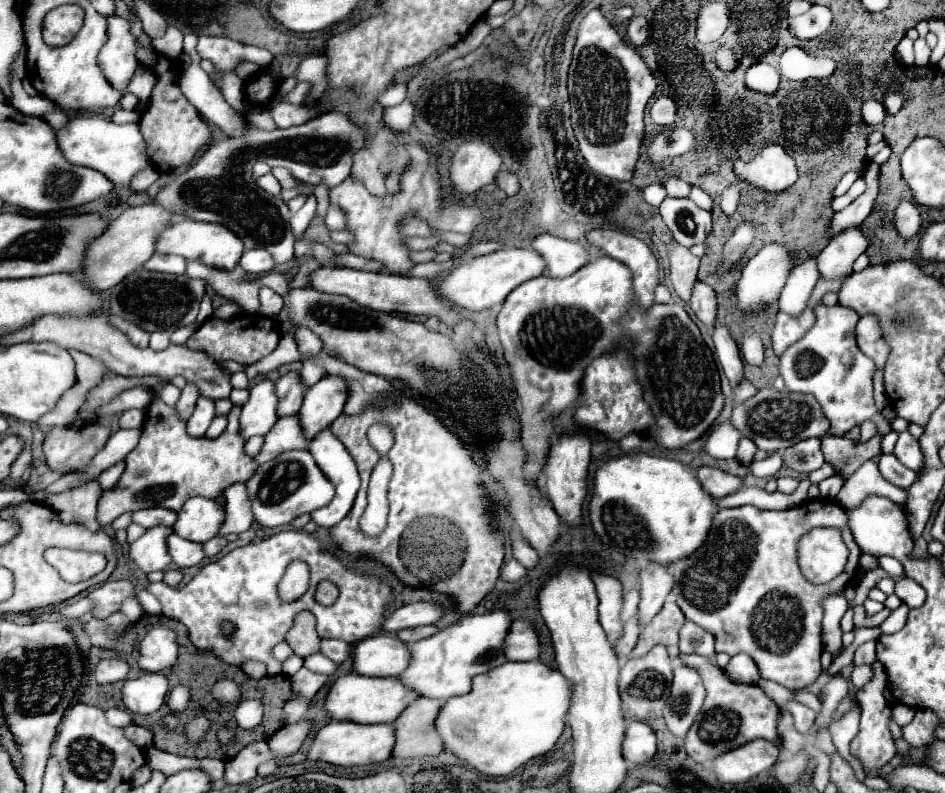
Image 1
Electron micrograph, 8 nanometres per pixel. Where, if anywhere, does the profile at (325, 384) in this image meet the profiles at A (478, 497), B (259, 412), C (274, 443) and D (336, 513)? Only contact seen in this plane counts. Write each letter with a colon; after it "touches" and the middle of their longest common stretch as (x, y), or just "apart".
A: touches (334, 419)
B: apart
C: touches (302, 427)
D: touches (319, 432)

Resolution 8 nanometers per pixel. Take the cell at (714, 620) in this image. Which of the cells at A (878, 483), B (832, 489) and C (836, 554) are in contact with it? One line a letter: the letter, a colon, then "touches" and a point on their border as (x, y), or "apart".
A: touches (839, 505)
B: touches (826, 500)
C: touches (841, 541)

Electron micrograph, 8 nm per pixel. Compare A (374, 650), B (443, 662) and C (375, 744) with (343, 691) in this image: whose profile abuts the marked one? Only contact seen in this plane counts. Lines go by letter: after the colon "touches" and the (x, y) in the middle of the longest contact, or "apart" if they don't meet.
A: touches (373, 676)
B: touches (408, 687)
C: touches (362, 722)

